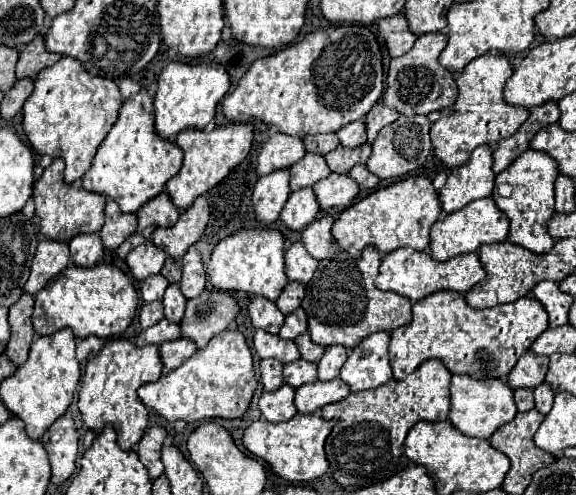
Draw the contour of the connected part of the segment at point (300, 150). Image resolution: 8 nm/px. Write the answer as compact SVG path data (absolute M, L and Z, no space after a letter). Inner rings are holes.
M278 131L264 143L258 155L258 175L268 175L276 169L290 167L298 163L304 155L306 155L306 147L302 139Z

